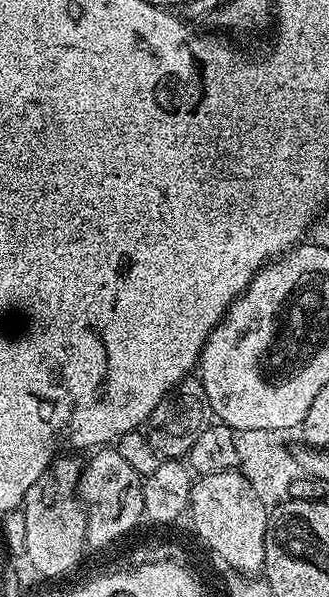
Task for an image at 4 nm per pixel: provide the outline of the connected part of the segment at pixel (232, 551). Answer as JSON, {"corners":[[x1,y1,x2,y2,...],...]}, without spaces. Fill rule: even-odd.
{"corners":[[236,469,228,474,219,474,219,478,206,478,199,482,195,489,195,511,198,531,207,542,211,542,211,547,219,550,222,558,243,567,243,570,255,570,259,566,265,554,265,511,259,502,255,502,255,489,245,475]]}

